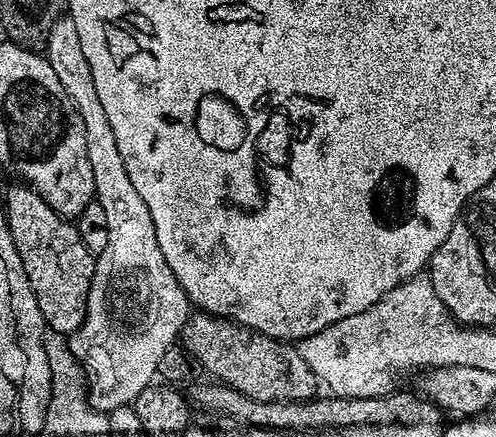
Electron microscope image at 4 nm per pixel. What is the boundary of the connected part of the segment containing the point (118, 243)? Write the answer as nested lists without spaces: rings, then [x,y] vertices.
[[[60,16],[56,23],[52,23],[44,56],[52,71],[56,71],[56,79],[60,79],[64,95],[68,95],[80,119],[84,119],[88,160],[92,163],[94,195],[108,215],[108,247],[104,247],[104,251],[97,254],[82,325],[68,337],[72,355],[82,364],[82,372],[86,374],[90,405],[107,414],[111,409],[133,403],[136,395],[140,395],[140,391],[144,391],[144,387],[148,387],[158,377],[160,359],[164,356],[164,351],[168,351],[179,340],[184,323],[192,312],[192,306],[184,287],[180,287],[176,275],[172,275],[172,267],[168,267],[168,259],[164,257],[160,243],[156,241],[156,227],[152,223],[152,215],[148,215],[144,199],[140,199],[136,187],[132,187],[128,179],[128,167],[124,167],[124,159],[120,159],[116,135],[112,135],[108,115],[104,115],[100,95],[96,95],[96,83],[92,83],[92,69],[88,67],[88,59],[84,59],[84,51],[80,51],[80,35],[70,16]]]

